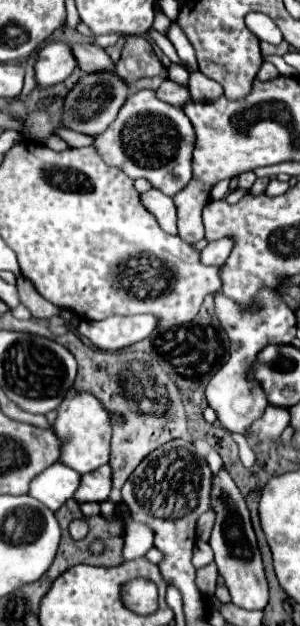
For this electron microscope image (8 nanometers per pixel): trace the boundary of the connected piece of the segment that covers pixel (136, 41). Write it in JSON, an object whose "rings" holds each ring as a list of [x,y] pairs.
{"rings":[[[124,37],[124,39],[126,43],[122,49],[122,57],[116,63],[116,73],[120,73],[120,77],[124,77],[124,81],[128,81],[130,87],[142,77],[154,77],[164,71],[164,65],[154,55],[150,41],[146,37]]]}

